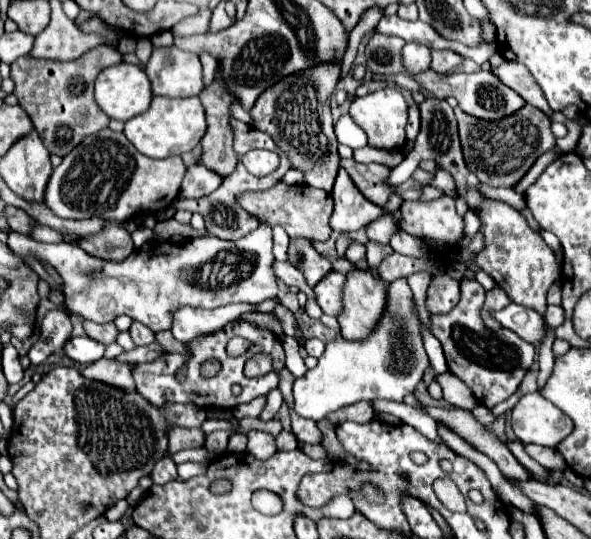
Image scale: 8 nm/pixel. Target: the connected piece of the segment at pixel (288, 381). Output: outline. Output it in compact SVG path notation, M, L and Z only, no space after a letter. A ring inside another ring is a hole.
M287 368L279 370L279 390L283 392L283 398L289 404L289 410L291 410L291 388L293 388L293 382L295 382L295 376Z

